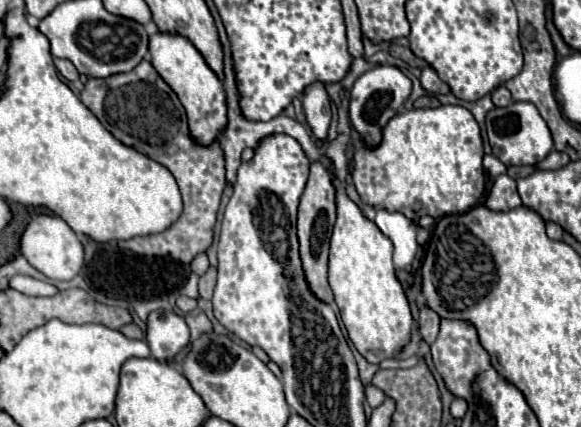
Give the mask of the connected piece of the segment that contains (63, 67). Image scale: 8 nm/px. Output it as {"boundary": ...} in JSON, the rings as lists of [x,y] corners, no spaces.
{"boundary":[[[55,59],[55,67],[57,67],[57,71],[59,71],[67,81],[77,81],[77,79],[79,79],[79,73],[77,73],[75,65],[73,65],[69,59]]]}

